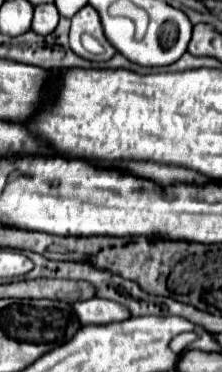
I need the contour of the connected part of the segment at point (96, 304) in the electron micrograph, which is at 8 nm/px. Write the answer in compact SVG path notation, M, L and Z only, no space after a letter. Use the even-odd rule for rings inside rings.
M99 297L79 301L73 307L75 307L75 313L79 315L79 321L83 325L113 323L113 321L125 321L131 317L131 313L125 305L115 303L115 301L107 301L107 299L99 299Z

